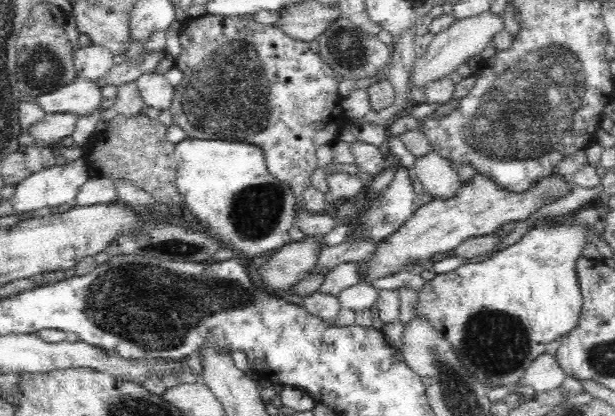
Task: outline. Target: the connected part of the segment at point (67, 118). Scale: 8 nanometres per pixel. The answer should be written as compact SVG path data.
M46 114L39 122L25 128L29 138L41 147L55 148L61 139L72 135L78 116L72 114Z

